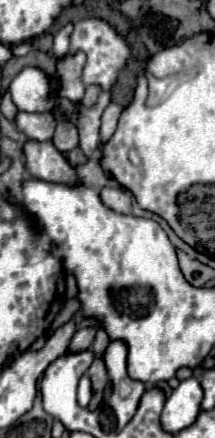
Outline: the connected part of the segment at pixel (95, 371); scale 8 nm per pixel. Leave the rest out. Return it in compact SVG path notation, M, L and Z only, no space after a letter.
M95 360L93 366L89 368L89 378L91 378L91 388L93 388L93 397L89 403L88 408L90 410L97 410L99 404L103 402L103 390L107 386L107 370L103 366L103 360Z

